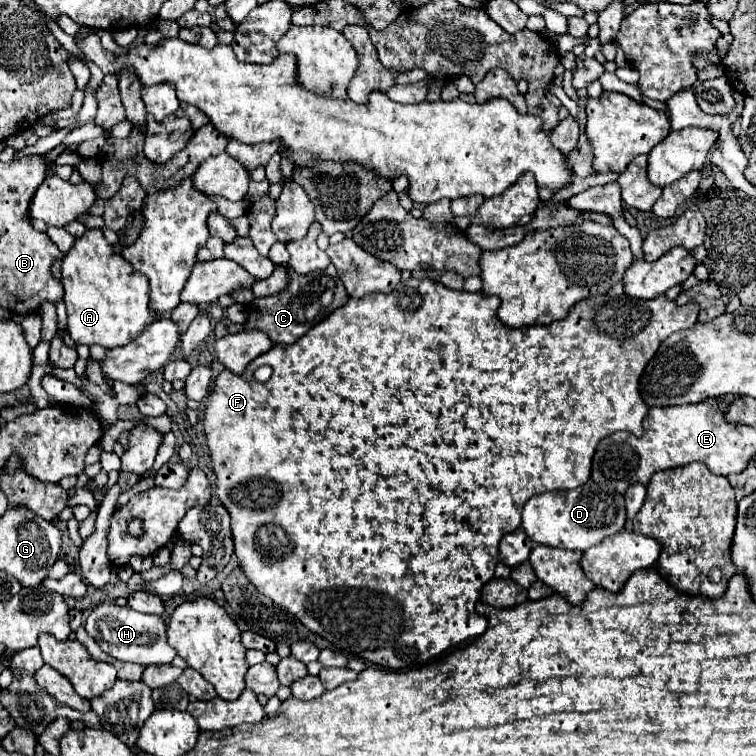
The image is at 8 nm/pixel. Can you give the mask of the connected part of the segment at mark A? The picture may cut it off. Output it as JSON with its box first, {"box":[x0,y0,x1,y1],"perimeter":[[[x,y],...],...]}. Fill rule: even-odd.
{"box":[62,228,154,348],"perimeter":[[[90,228],[84,232],[84,236],[76,238],[74,246],[68,250],[68,254],[62,260],[62,284],[64,284],[64,300],[68,308],[68,332],[74,342],[92,346],[100,344],[104,348],[116,348],[124,346],[142,334],[146,326],[154,320],[154,314],[148,308],[150,296],[148,296],[148,282],[146,276],[134,272],[134,268],[110,246],[98,228]]]}

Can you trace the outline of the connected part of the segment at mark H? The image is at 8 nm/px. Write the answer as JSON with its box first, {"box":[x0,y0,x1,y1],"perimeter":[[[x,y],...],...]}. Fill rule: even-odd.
{"box":[84,602,176,666],"perimeter":[[[114,602],[98,604],[84,624],[86,632],[98,642],[98,646],[120,662],[138,662],[142,666],[150,664],[170,664],[176,652],[166,642],[166,624],[156,614],[142,614],[130,606],[118,606]]]}

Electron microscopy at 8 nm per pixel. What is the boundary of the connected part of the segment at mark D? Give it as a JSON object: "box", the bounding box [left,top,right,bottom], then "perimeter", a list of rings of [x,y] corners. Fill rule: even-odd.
{"box":[522,482,626,552],"perimeter":[[[586,482],[574,490],[536,494],[524,504],[522,528],[536,542],[552,548],[586,552],[590,546],[600,544],[604,538],[624,530],[626,506],[624,496],[606,484]]]}

